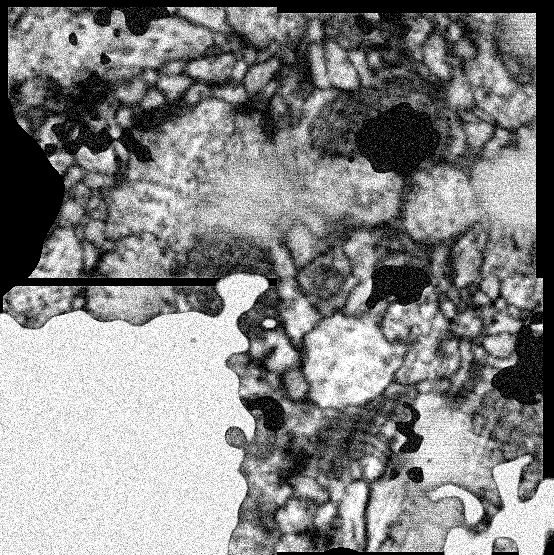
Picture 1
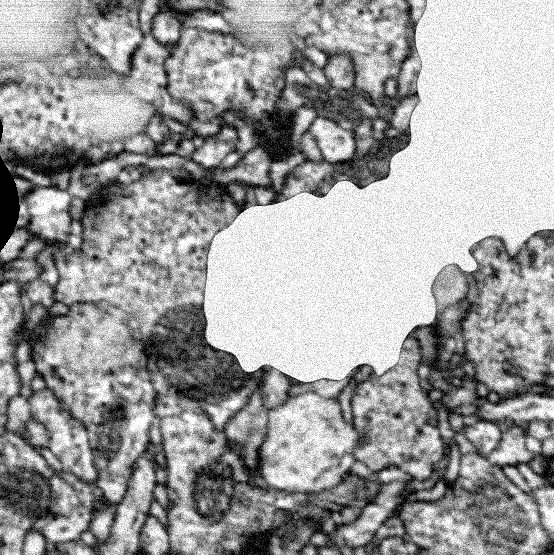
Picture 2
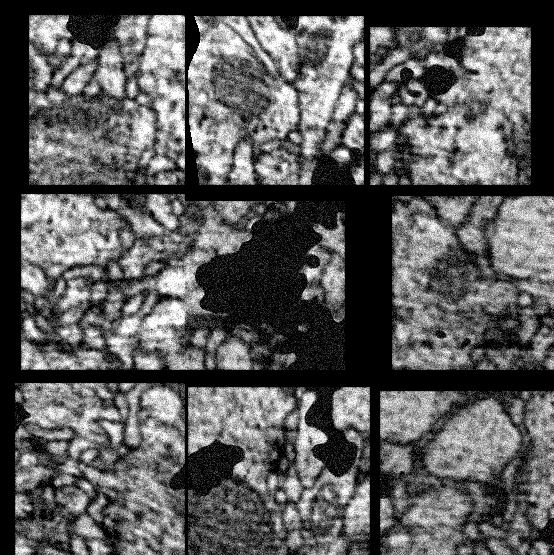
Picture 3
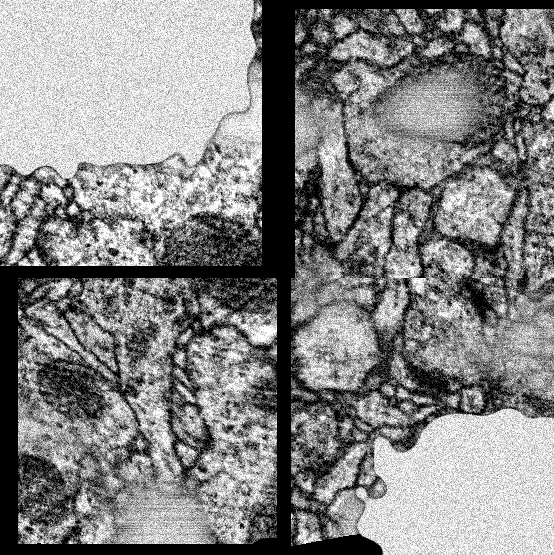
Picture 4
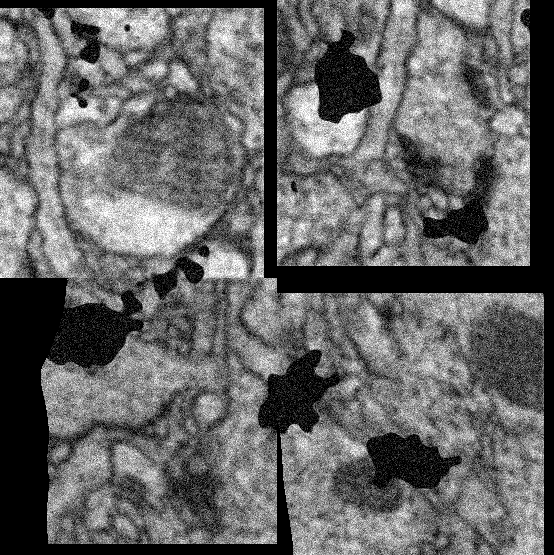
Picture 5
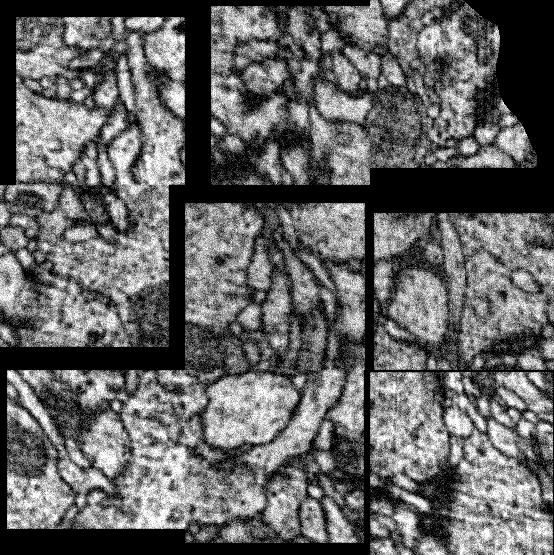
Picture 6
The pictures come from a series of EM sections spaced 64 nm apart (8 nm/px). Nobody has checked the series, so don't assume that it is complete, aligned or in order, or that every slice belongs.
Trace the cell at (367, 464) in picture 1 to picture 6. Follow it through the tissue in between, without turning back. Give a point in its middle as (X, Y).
(314, 522)

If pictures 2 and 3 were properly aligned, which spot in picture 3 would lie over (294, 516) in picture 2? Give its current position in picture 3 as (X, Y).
(536, 300)

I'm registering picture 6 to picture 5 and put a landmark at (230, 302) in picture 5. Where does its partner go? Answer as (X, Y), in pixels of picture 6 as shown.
(131, 42)

